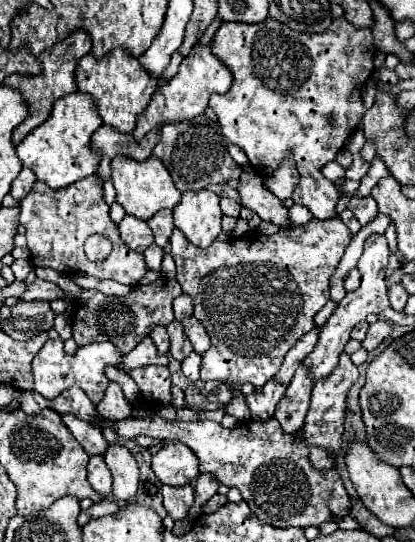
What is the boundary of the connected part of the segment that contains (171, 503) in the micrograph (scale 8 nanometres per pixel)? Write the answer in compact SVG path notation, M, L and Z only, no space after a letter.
M187 483L185 487L163 487L163 505L167 513L179 521L187 515L189 507L193 505L193 487Z

